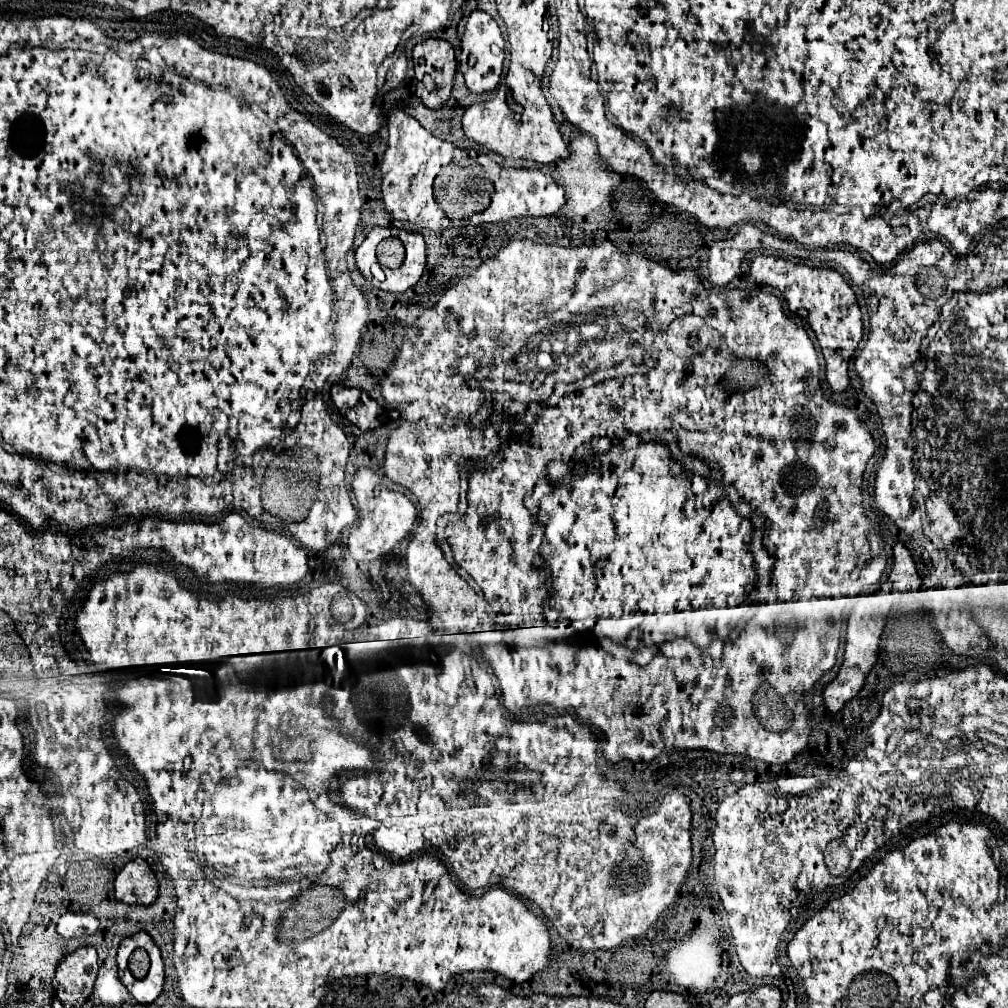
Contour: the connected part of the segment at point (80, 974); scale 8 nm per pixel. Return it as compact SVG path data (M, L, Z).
M79 947L67 955L55 971L53 989L55 995L71 1007L81 1007L91 991L97 977L97 951L95 947Z

